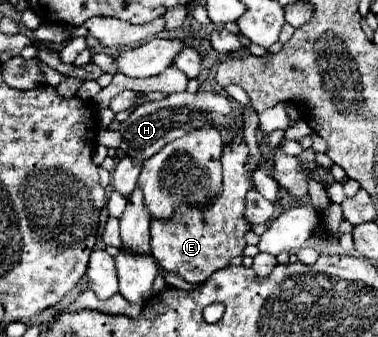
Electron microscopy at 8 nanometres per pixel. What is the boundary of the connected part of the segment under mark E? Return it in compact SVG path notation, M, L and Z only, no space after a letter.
M242 136L232 138L224 146L222 168L224 168L224 192L214 200L212 206L204 210L196 206L180 206L170 222L154 222L150 226L152 256L166 270L190 284L200 284L210 278L216 270L228 266L228 260L240 256L246 242L244 234L250 224L244 220L244 198L252 188L252 172L244 172L244 162L248 160L248 148Z

